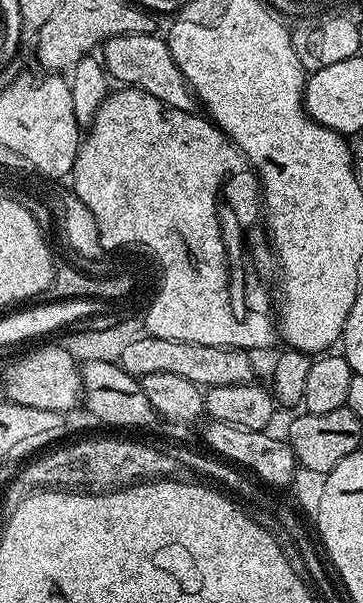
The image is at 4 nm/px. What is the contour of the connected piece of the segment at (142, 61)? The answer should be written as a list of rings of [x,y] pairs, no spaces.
[[[156,33],[120,34],[106,39],[100,47],[99,54],[110,79],[114,83],[147,92],[155,96],[155,100],[163,100],[163,104],[171,108],[196,111],[199,103],[193,91],[189,89],[183,72],[179,72],[179,64],[175,64],[171,56],[168,41],[164,37],[157,37]]]

